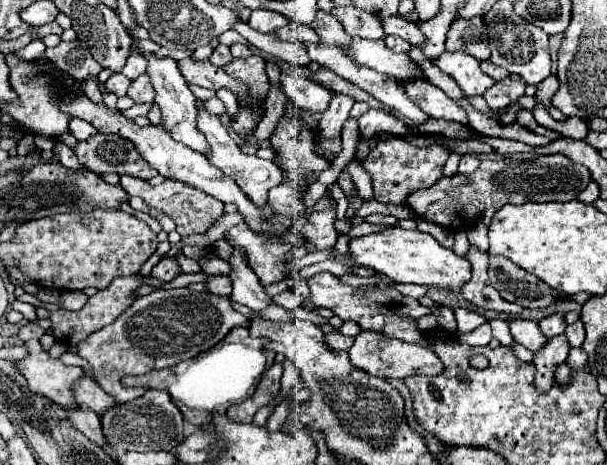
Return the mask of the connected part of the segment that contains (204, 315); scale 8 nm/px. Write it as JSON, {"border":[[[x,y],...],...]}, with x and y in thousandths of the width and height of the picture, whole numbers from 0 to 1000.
{"border":[[[311,619],[252,624],[242,637],[229,637],[186,697],[133,731],[127,748],[130,766],[150,783],[160,826],[199,869],[242,843],[242,834],[206,834],[199,826],[203,809],[288,787],[351,748],[381,705],[407,697],[410,688],[384,667],[377,641]]]}

